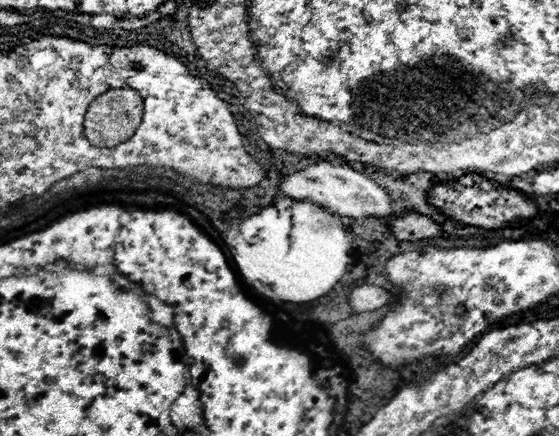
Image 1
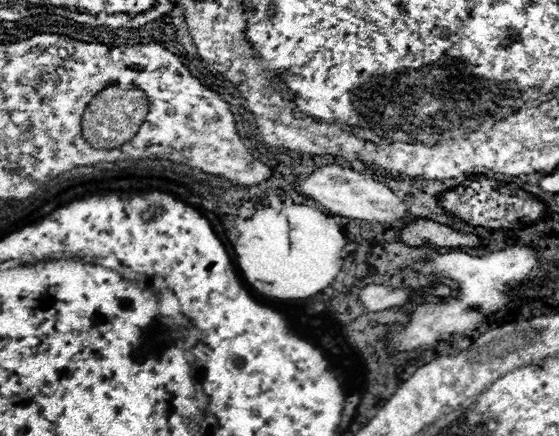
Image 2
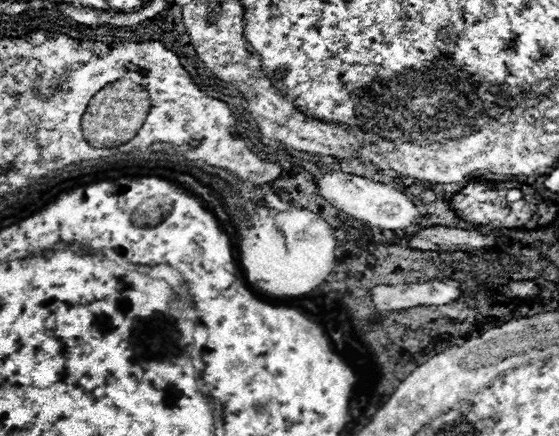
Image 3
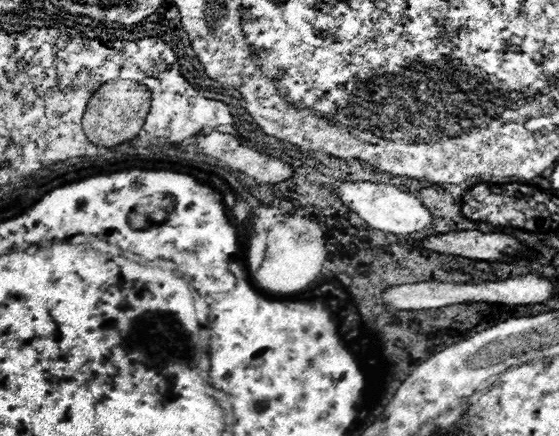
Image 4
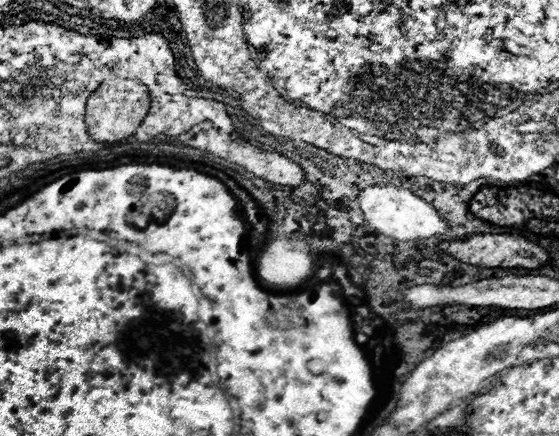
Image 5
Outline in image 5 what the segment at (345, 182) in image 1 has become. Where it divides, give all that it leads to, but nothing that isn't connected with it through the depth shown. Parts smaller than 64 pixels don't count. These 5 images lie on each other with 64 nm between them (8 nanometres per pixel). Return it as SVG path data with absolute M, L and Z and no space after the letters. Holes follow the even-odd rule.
M364 186L358 192L358 206L368 220L370 226L374 226L376 232L396 238L396 240L416 240L416 238L430 238L442 234L448 226L442 220L442 216L436 212L432 204L422 200L420 196L412 194L406 188L398 186Z

